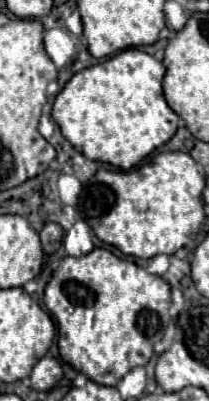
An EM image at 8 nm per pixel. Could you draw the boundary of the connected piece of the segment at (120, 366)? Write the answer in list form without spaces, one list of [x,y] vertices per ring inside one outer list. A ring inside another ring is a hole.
[[[93,249],[83,257],[65,257],[53,279],[45,287],[45,307],[57,319],[57,345],[61,359],[73,369],[85,373],[99,385],[117,385],[119,379],[135,367],[147,365],[153,355],[153,345],[161,341],[169,325],[171,289],[161,277],[149,275],[129,259],[115,257],[109,249]]]

